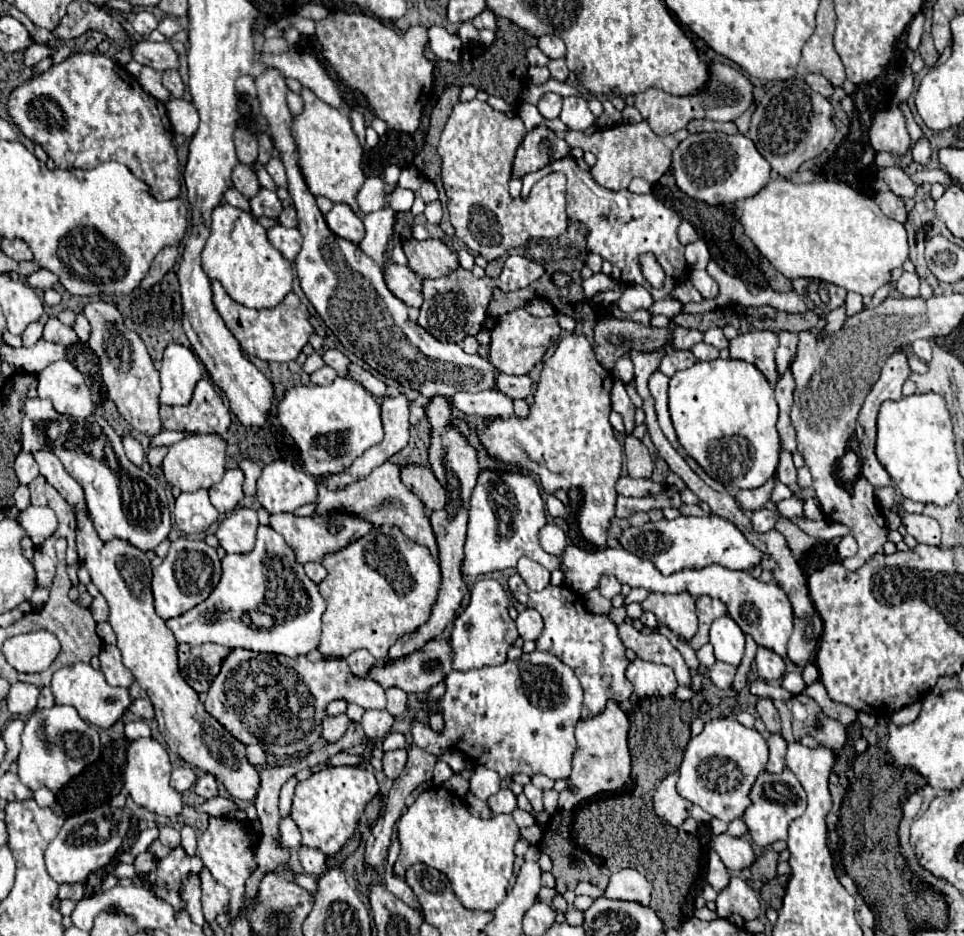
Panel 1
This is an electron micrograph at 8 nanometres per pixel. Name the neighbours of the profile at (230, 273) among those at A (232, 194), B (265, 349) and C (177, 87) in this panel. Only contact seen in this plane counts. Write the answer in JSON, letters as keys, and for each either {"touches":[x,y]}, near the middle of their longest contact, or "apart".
{"A":{"touches":[236,207]},"B":{"touches":[243,304]},"C":"apart"}

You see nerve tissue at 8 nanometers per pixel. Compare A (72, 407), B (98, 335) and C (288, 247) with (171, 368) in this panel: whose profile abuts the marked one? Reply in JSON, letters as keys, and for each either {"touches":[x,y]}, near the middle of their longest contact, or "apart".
{"A":"apart","B":{"touches":[160,387]},"C":"apart"}

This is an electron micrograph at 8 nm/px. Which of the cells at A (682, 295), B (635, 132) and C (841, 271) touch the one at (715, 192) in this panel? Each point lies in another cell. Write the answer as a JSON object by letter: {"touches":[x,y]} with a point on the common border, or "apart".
{"A":"apart","B":{"touches":[694,133]},"C":{"touches":[758,191]}}

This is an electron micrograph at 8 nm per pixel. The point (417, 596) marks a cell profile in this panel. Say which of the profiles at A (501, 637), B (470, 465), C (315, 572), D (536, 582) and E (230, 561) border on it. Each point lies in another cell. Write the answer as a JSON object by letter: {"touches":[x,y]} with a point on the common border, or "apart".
{"A":"apart","B":{"touches":[430,613]},"C":{"touches":[326,572]},"D":"apart","E":{"touches":[322,613]}}

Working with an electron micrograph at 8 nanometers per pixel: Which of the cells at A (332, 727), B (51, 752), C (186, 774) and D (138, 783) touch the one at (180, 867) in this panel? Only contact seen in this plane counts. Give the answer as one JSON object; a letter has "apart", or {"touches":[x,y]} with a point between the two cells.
{"A":"apart","B":"apart","C":"apart","D":"apart"}

